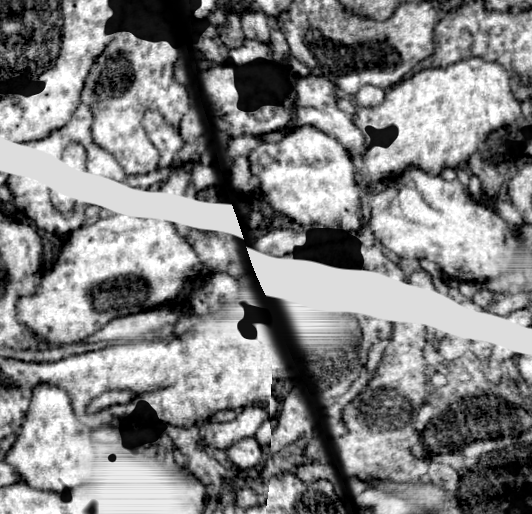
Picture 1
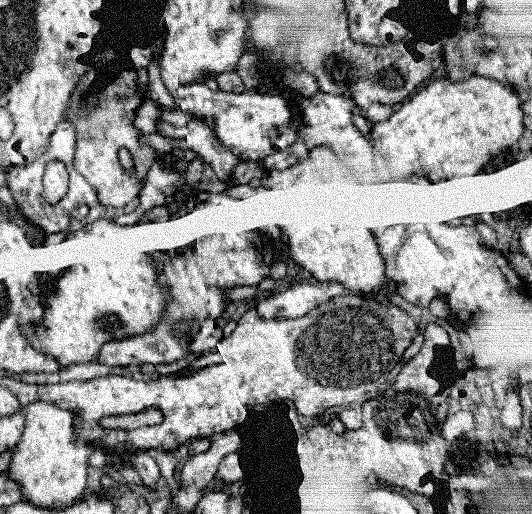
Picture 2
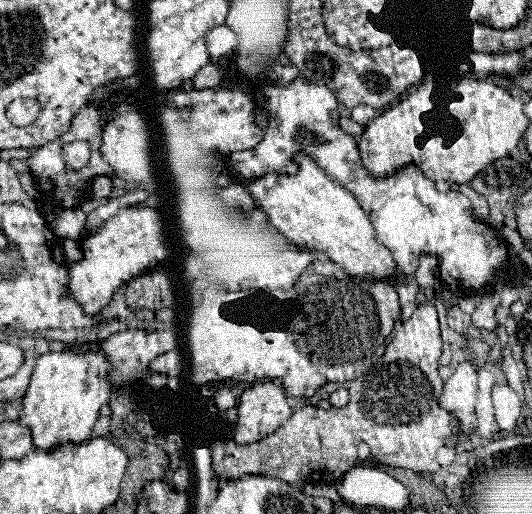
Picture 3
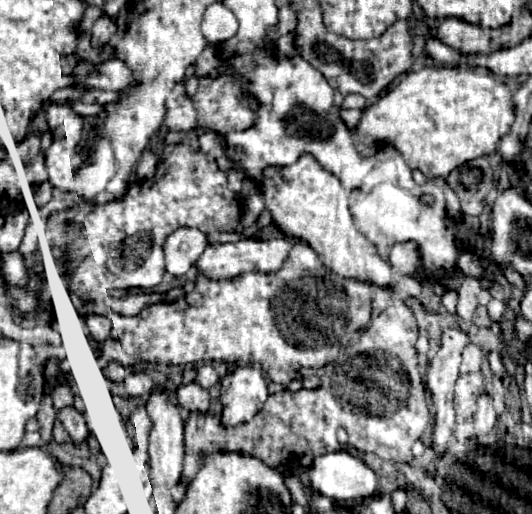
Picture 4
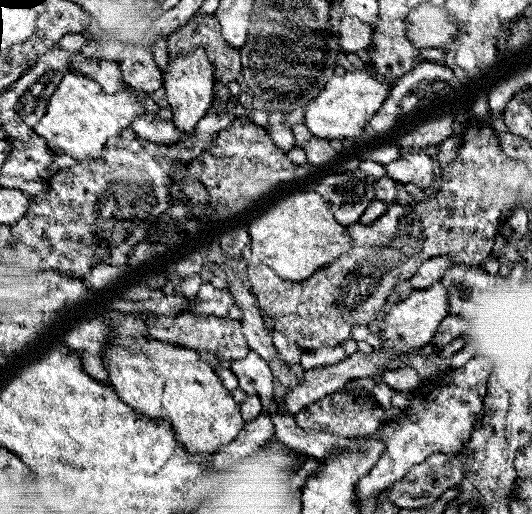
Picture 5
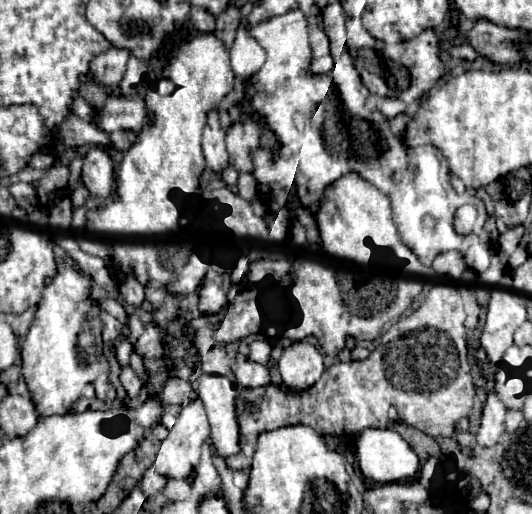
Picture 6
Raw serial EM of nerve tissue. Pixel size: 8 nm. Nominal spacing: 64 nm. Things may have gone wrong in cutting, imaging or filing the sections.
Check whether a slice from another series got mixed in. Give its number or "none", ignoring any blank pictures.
5

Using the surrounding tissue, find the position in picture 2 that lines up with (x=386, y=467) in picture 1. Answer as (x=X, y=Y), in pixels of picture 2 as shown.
(x=401, y=472)

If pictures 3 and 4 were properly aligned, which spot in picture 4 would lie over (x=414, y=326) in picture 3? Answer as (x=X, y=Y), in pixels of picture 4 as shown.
(x=391, y=319)

